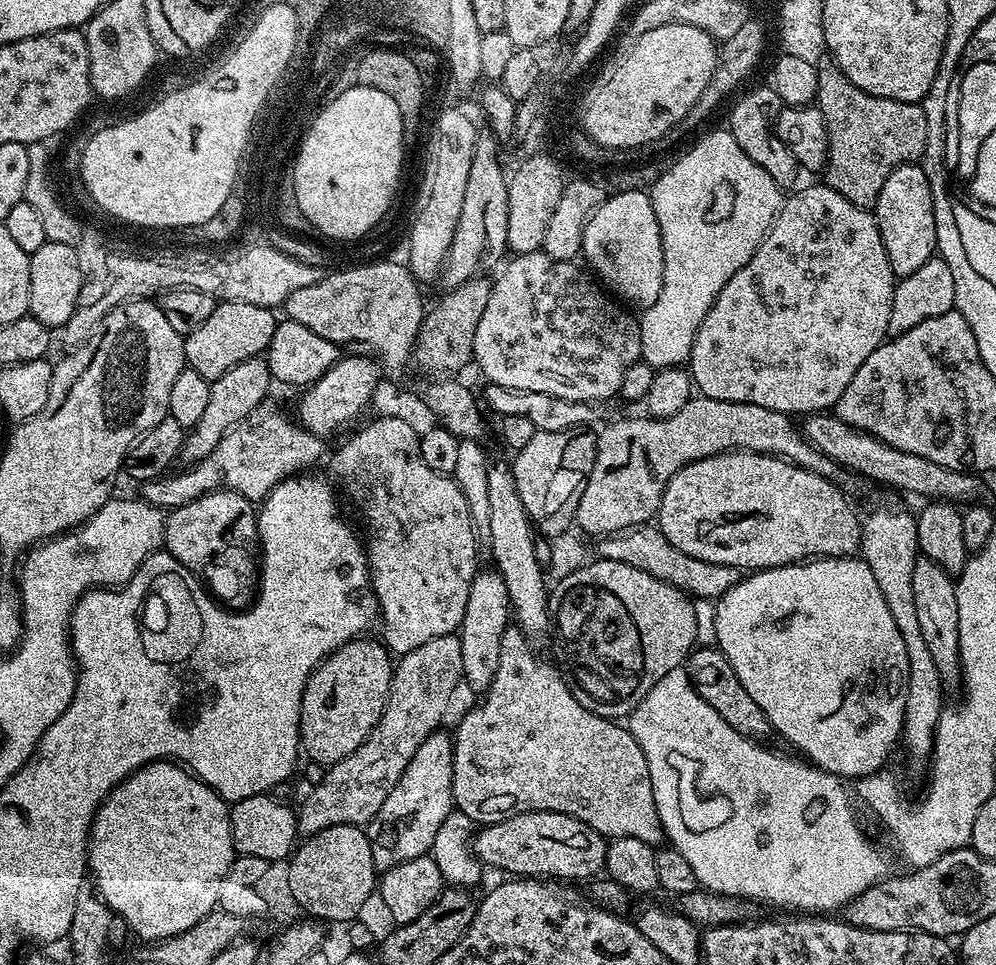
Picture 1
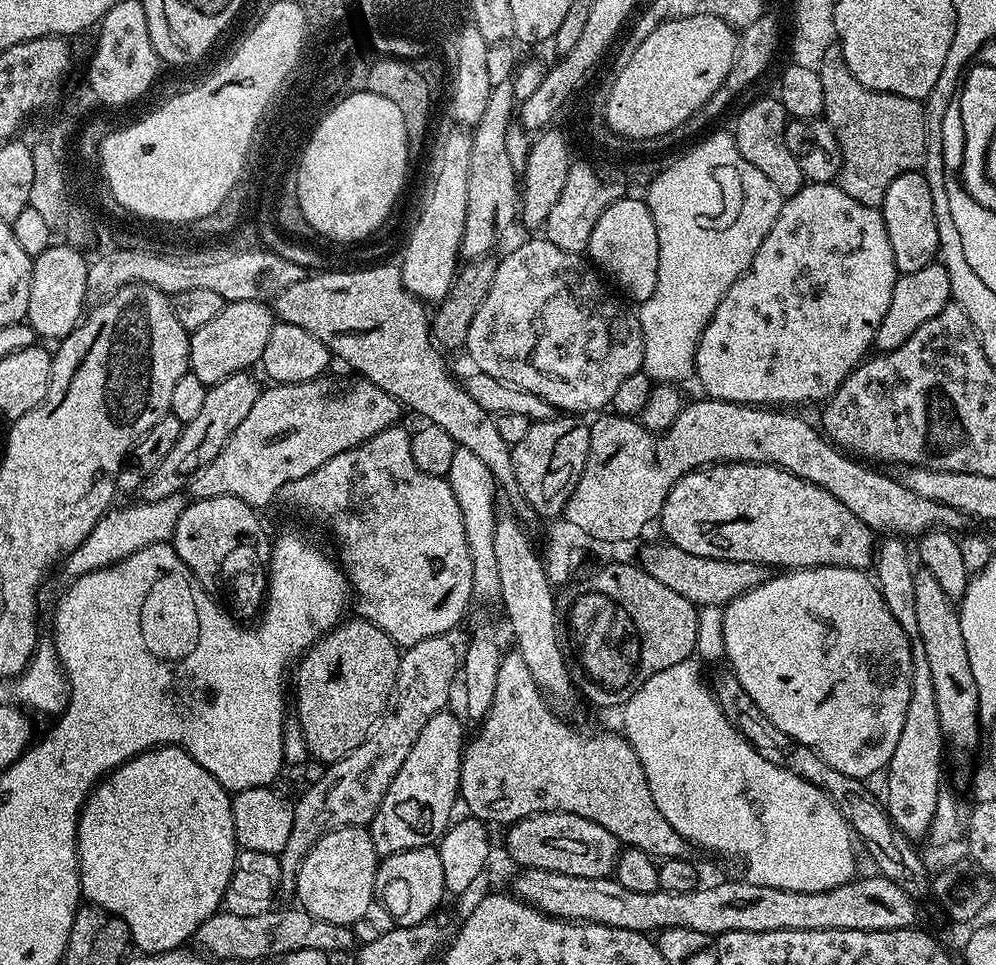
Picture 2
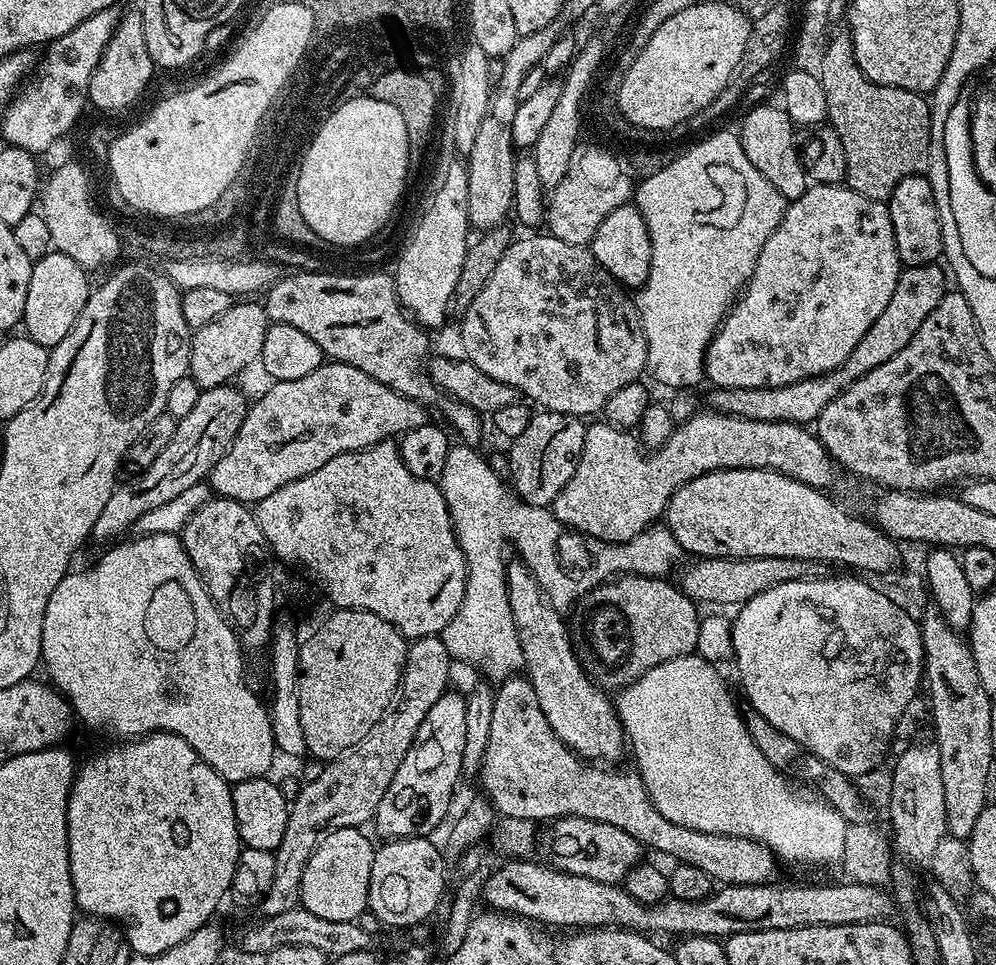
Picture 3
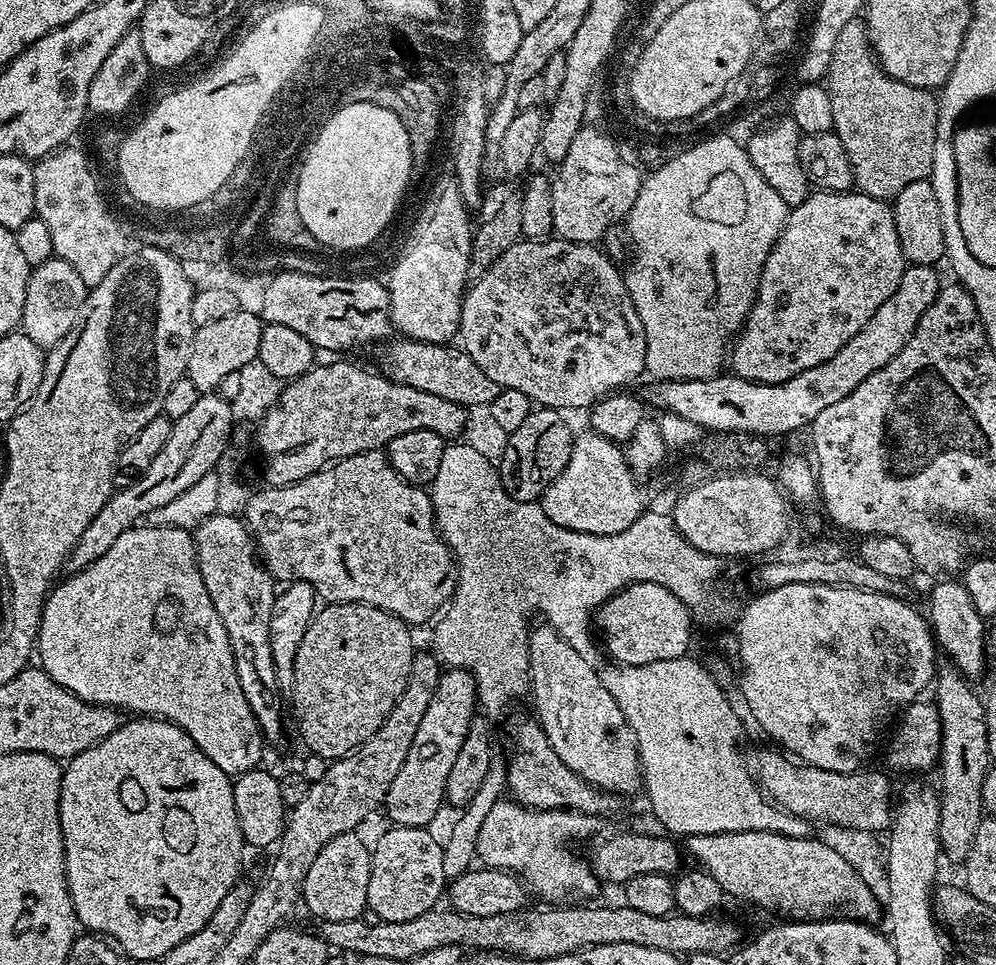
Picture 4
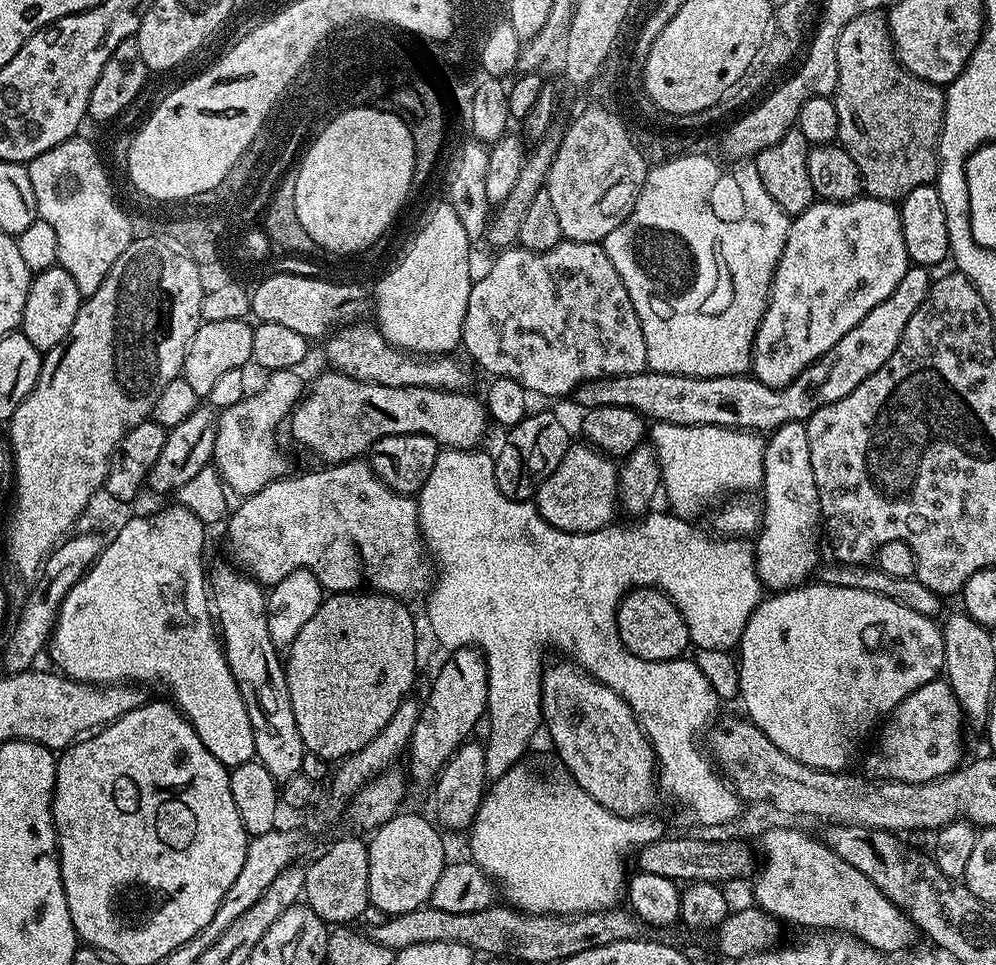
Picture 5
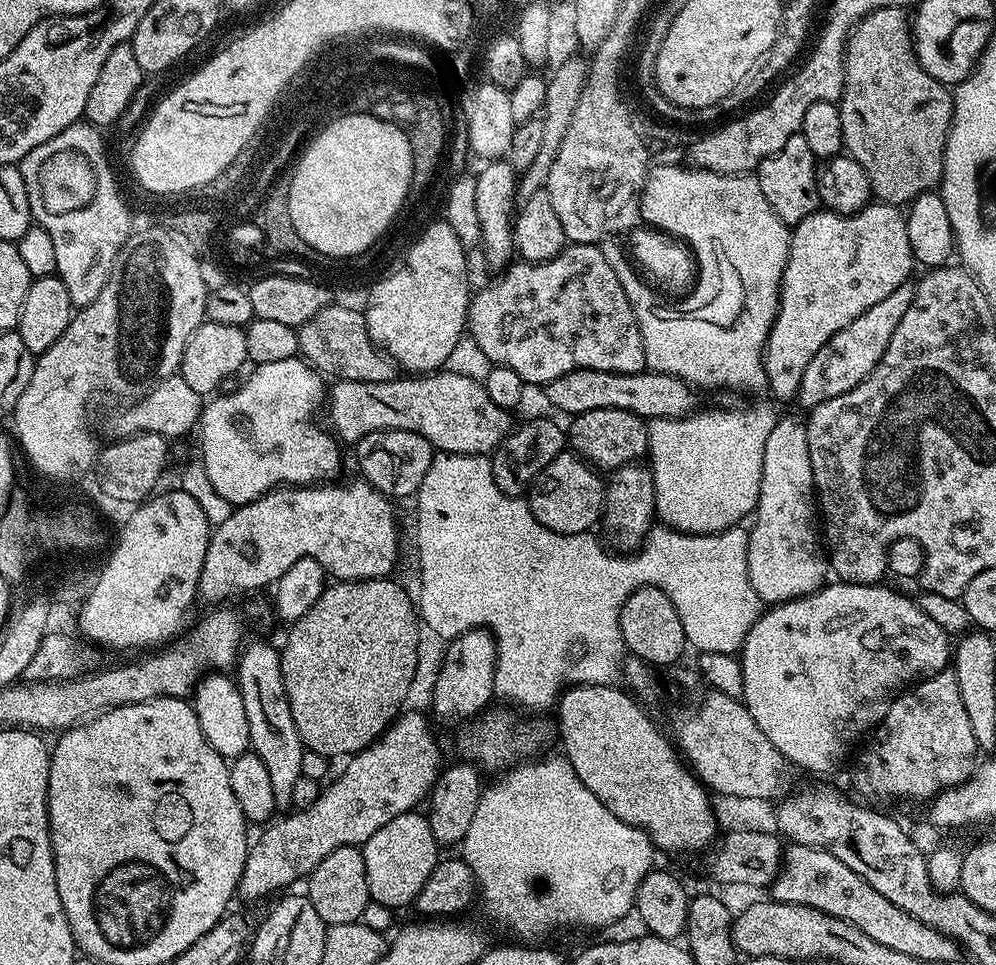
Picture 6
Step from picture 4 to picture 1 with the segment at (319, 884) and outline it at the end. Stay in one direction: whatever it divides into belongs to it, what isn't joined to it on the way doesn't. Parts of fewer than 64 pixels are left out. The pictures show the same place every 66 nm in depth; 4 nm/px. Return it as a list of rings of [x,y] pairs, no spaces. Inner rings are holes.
[[[335,824],[307,837],[293,851],[286,867],[290,891],[298,906],[304,914],[320,922],[355,921],[362,902],[378,884],[378,869],[372,861],[367,831],[355,824]]]

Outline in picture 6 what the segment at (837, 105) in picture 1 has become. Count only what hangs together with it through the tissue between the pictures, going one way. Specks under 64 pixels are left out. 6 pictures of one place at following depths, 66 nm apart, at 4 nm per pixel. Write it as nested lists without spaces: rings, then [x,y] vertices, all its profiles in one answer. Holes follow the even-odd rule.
[[[879,8],[866,14],[848,35],[848,42],[844,50],[844,92],[840,95],[840,117],[842,118],[842,138],[844,139],[844,152],[853,156],[866,170],[866,178],[870,178],[872,195],[877,201],[886,204],[904,206],[923,192],[933,191],[944,178],[944,151],[948,141],[948,131],[952,125],[952,92],[949,85],[938,82],[922,70],[916,57],[916,50],[912,46],[912,25],[910,16],[904,8]]]

